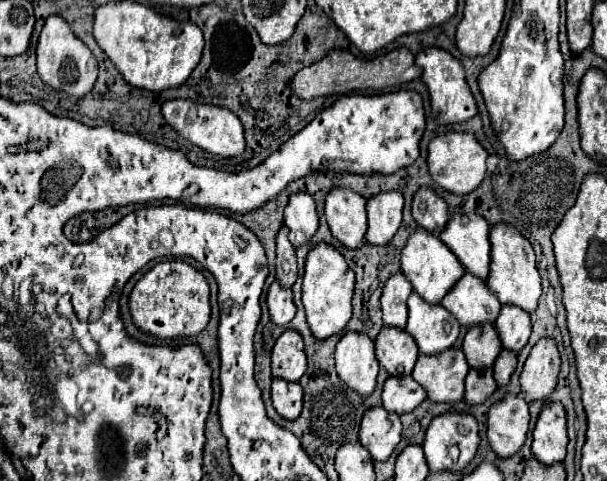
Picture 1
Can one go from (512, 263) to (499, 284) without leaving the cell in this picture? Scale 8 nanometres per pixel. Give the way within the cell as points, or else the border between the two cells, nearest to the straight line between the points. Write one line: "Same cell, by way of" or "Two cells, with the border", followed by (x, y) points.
Same cell, by way of (500, 270)

